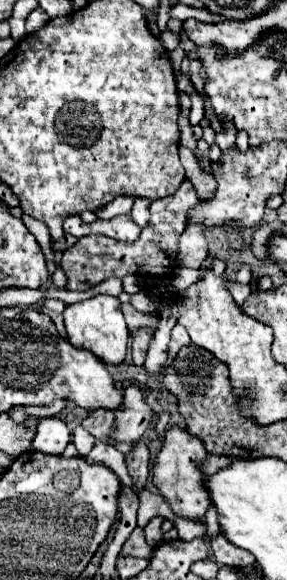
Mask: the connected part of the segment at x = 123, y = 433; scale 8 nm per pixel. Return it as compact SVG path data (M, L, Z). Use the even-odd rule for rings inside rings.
M132 383L124 387L124 399L122 399L122 405L116 409L112 437L118 441L134 443L142 439L152 417L154 417L154 411L146 403L146 393Z

